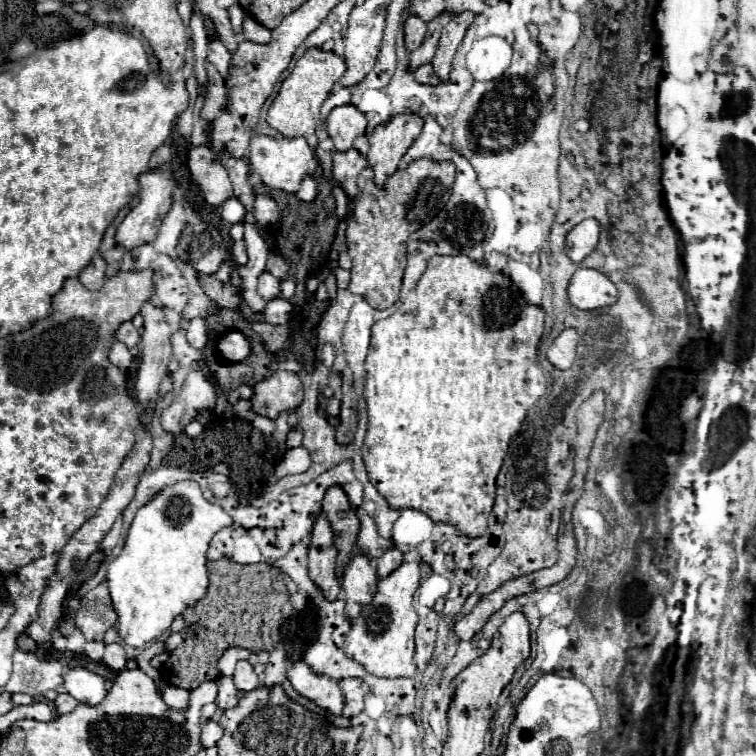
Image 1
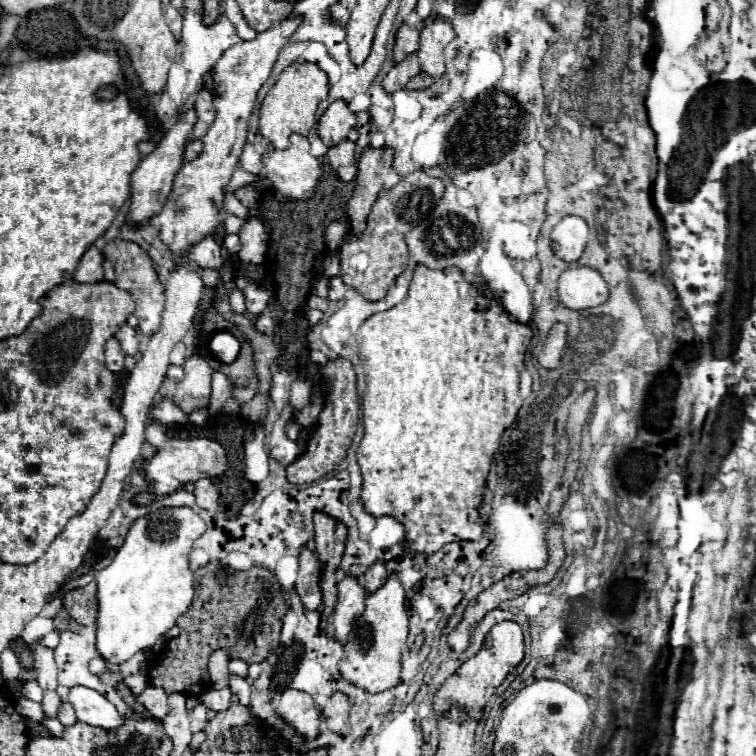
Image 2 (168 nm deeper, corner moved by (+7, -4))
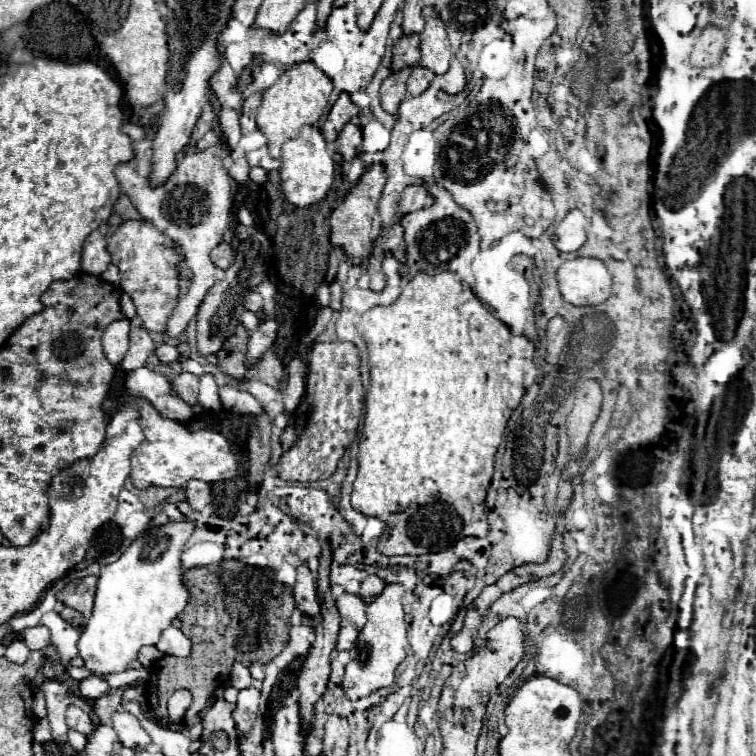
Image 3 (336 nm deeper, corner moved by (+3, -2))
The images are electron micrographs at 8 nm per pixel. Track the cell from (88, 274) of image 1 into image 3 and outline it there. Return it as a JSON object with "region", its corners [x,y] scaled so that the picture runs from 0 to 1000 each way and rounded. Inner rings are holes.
{"region":[[[122,306],[111,319],[108,358],[119,364],[135,364],[146,351],[146,335],[140,329],[140,313],[132,306]]]}

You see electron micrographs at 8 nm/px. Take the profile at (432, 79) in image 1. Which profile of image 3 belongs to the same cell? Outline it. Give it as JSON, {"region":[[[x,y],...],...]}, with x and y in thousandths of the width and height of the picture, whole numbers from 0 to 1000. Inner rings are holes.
{"region":[[[548,89],[542,102],[540,102],[540,123],[542,126],[556,126],[558,120],[566,118],[569,107],[574,104],[574,97],[563,89]]]}

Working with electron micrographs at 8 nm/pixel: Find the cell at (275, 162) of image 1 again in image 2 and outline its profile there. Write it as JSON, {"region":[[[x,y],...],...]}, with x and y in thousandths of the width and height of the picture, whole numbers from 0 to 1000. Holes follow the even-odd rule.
{"region":[[[386,179],[381,197],[357,197],[347,208],[347,231],[381,263],[405,263],[415,255],[426,231],[423,213],[410,205],[410,189],[399,179]]]}

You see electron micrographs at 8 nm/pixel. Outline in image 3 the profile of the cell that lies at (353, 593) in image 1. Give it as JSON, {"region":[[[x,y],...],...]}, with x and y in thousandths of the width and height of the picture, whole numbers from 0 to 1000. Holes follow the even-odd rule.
{"region":[[[455,784],[447,790],[444,803],[450,808],[450,840],[444,861],[463,861],[484,824],[484,798],[471,787]]]}

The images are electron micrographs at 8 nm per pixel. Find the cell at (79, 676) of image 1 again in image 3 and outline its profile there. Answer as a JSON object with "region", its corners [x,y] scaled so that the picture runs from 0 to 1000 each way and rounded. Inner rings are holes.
{"region":[[[153,940],[153,943],[148,946],[148,954],[151,954],[148,962],[151,962],[151,967],[156,970],[156,978],[159,978],[159,983],[161,983],[164,988],[190,991],[190,988],[196,988],[196,985],[201,983],[198,972],[188,964],[185,954],[183,954],[177,946],[172,946],[172,943],[167,943],[167,940]]]}

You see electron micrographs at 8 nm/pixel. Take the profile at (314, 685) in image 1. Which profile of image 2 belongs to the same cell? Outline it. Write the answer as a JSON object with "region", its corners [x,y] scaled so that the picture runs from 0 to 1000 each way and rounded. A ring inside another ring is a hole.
{"region":[[[376,911],[361,921],[360,930],[365,943],[381,954],[397,972],[415,978],[423,972],[423,959],[429,954],[426,940],[418,938],[413,919],[394,911]]]}

